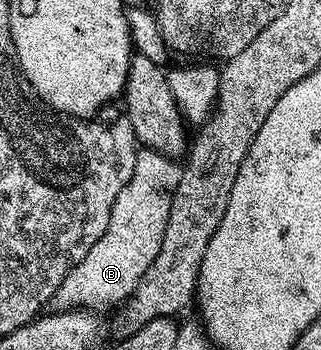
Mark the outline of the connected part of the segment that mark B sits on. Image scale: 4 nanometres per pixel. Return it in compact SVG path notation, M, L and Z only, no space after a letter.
M141 147L137 151L134 174L130 174L130 182L122 186L118 198L114 198L106 234L90 246L86 258L75 264L66 278L62 278L62 286L58 286L55 299L61 309L115 309L131 297L142 274L150 270L150 262L154 262L162 250L172 196L176 193L181 171L181 165L173 157L158 154L153 148Z

